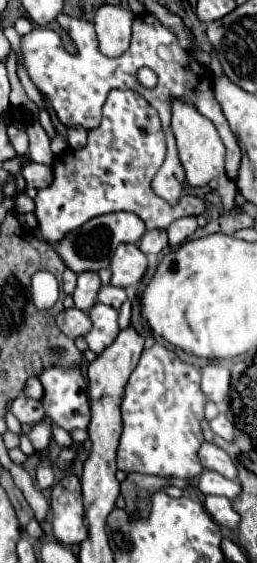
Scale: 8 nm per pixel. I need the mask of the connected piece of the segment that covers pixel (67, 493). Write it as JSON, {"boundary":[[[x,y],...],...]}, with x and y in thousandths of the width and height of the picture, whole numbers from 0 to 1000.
{"boundary":[[[265,840],[233,858],[202,869],[202,943],[218,957],[272,972],[327,961],[342,943],[327,940],[327,897],[319,897],[319,869],[311,851]]]}

